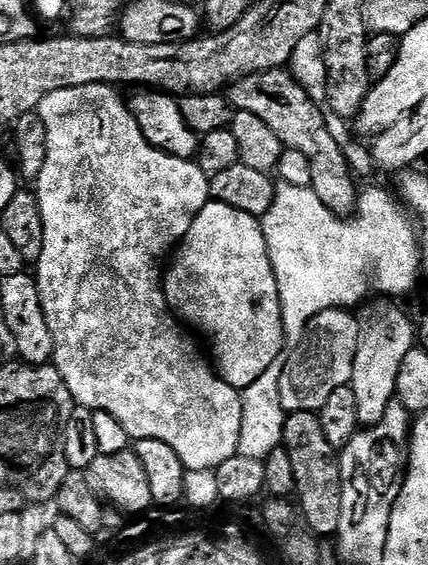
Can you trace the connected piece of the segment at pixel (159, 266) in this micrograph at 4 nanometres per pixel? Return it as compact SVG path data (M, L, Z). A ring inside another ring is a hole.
M111 84L54 90L54 94L46 94L42 98L38 109L42 122L46 122L46 166L44 175L34 181L34 191L42 210L44 227L44 249L40 261L34 266L34 275L42 298L42 310L46 314L52 335L52 360L54 367L62 374L73 401L79 407L91 408L93 412L114 414L114 418L122 422L126 434L133 441L159 438L160 441L168 443L178 454L178 458L182 458L188 470L215 470L222 466L222 462L226 462L226 458L238 453L238 438L242 434L242 392L241 389L226 383L214 371L213 365L200 357L200 352L192 345L191 338L183 332L185 329L181 321L169 308L164 293L166 261L190 230L194 218L198 218L198 214L210 202L210 178L202 171L199 163L167 156L162 150L150 146L132 116L132 109L126 103L125 97L123 100L116 92L119 91Z

